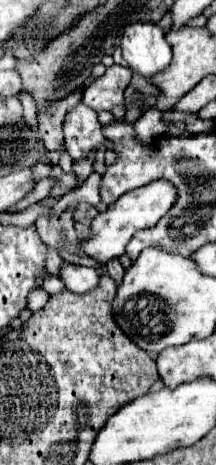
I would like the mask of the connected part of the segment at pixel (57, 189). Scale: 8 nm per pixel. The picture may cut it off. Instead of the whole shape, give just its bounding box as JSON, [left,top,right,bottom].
[51,167,77,197]

